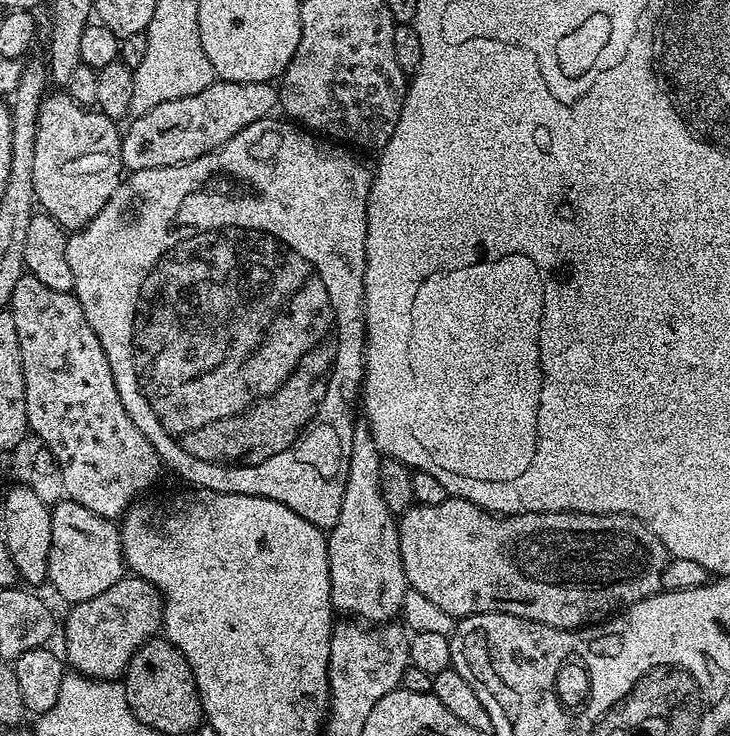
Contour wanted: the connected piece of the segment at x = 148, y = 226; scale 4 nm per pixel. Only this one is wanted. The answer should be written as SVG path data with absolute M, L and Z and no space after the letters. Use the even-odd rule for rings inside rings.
M269 118L259 120L246 126L230 142L218 146L212 152L202 154L185 164L162 166L154 170L138 170L128 172L121 179L120 185L114 190L110 202L98 210L92 221L79 232L73 232L68 237L66 258L70 262L70 271L74 274L72 292L78 298L82 310L86 314L86 322L90 322L90 330L102 342L102 350L106 354L106 362L110 362L110 370L114 374L114 386L118 386L118 398L122 406L126 406L126 414L130 414L130 422L150 438L150 446L160 456L160 463L165 469L173 468L184 480L189 480L189 485L209 492L233 492L247 496L261 496L270 498L274 502L282 502L294 514L306 518L321 530L331 530L338 522L338 514L342 514L342 494L346 490L346 478L350 470L350 442L352 430L357 423L358 416L352 413L352 407L358 404L358 389L363 385L366 365L364 362L364 349L366 347L366 329L364 327L364 271L366 270L366 218L368 217L368 195L372 185L373 169L368 168L359 160L355 151L341 146L336 142L329 142L287 119Z

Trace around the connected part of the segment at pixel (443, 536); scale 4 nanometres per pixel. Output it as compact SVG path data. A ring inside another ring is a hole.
M450 498L446 502L438 502L438 506L426 506L415 503L411 508L399 513L400 553L402 566L408 579L408 587L413 592L422 594L429 602L434 602L438 610L450 614L453 618L476 616L480 612L501 612L514 614L518 618L526 618L534 622L542 622L555 628L586 628L599 624L613 614L629 608L631 604L642 602L642 598L650 598L661 591L662 574L670 559L666 546L654 534L654 530L646 527L641 520L622 514L582 514L581 512L531 512L530 514L514 514L513 516L497 516L495 512L487 512L474 506L469 500Z

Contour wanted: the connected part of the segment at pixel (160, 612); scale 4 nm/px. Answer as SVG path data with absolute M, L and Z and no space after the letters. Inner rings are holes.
M126 574L110 590L102 590L102 594L67 610L68 617L62 620L63 655L75 671L93 680L120 680L130 658L164 626L164 597L150 582L135 574Z

